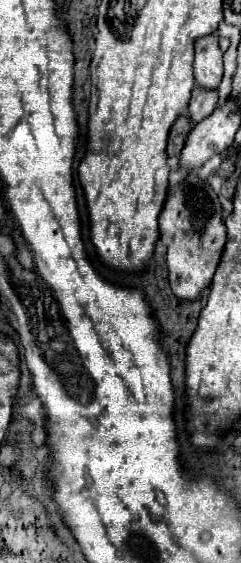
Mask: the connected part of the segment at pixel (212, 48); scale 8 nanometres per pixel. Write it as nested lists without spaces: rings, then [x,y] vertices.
[[[209,34],[195,40],[195,80],[203,88],[217,88],[223,78],[223,52],[219,50],[217,34]]]

